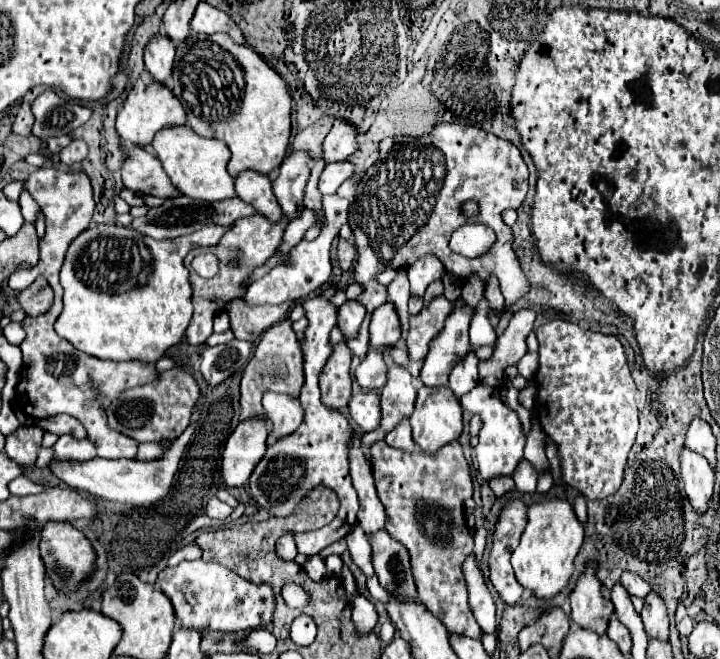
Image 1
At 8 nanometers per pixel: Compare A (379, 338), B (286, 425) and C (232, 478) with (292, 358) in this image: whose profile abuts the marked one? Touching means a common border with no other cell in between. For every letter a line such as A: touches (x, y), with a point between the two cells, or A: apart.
A: apart
B: touches (275, 392)
C: touches (253, 415)

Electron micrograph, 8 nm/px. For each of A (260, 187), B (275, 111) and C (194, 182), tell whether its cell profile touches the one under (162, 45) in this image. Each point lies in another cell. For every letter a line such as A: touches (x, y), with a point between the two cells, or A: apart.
A: apart
B: touches (172, 64)
C: apart

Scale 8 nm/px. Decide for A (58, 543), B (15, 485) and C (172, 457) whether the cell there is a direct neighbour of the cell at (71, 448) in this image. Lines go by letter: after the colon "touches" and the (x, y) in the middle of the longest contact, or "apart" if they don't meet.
A: apart
B: apart
C: touches (74, 462)

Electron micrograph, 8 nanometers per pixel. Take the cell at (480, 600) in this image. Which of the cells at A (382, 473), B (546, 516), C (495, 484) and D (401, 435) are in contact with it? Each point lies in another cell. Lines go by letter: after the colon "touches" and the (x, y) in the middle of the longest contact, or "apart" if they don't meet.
A: touches (467, 594)
B: apart
C: apart
D: apart

